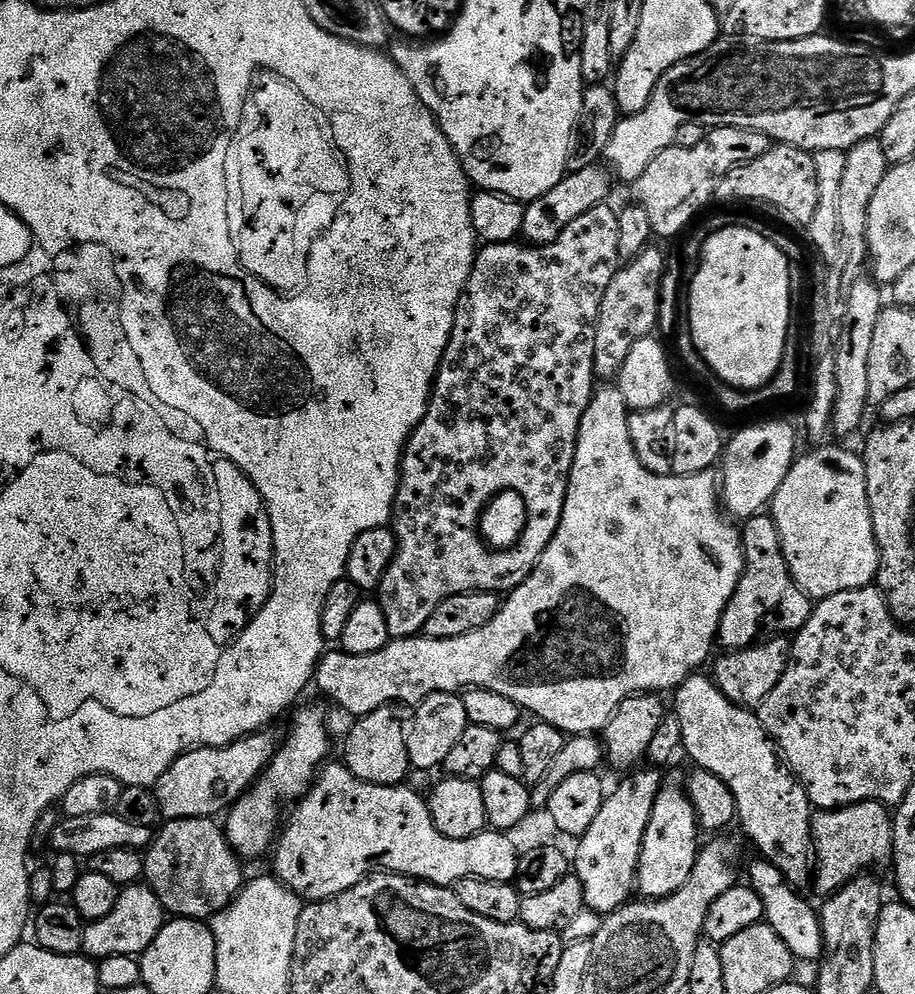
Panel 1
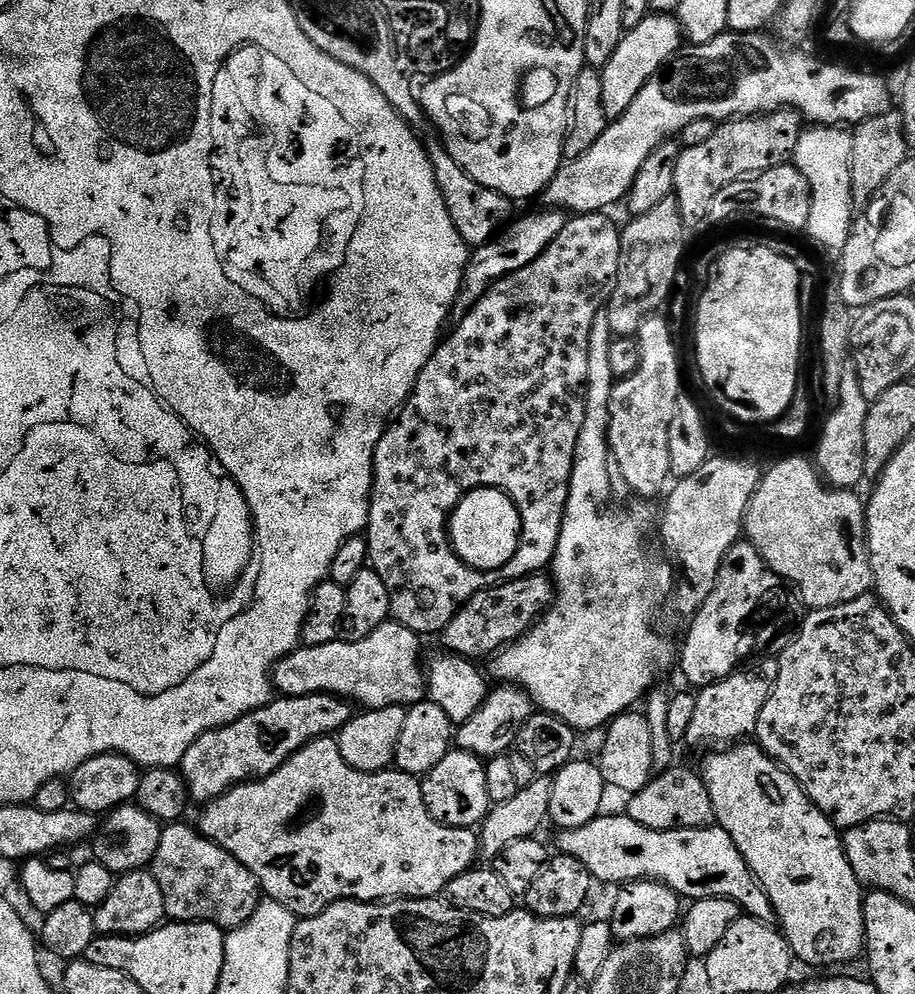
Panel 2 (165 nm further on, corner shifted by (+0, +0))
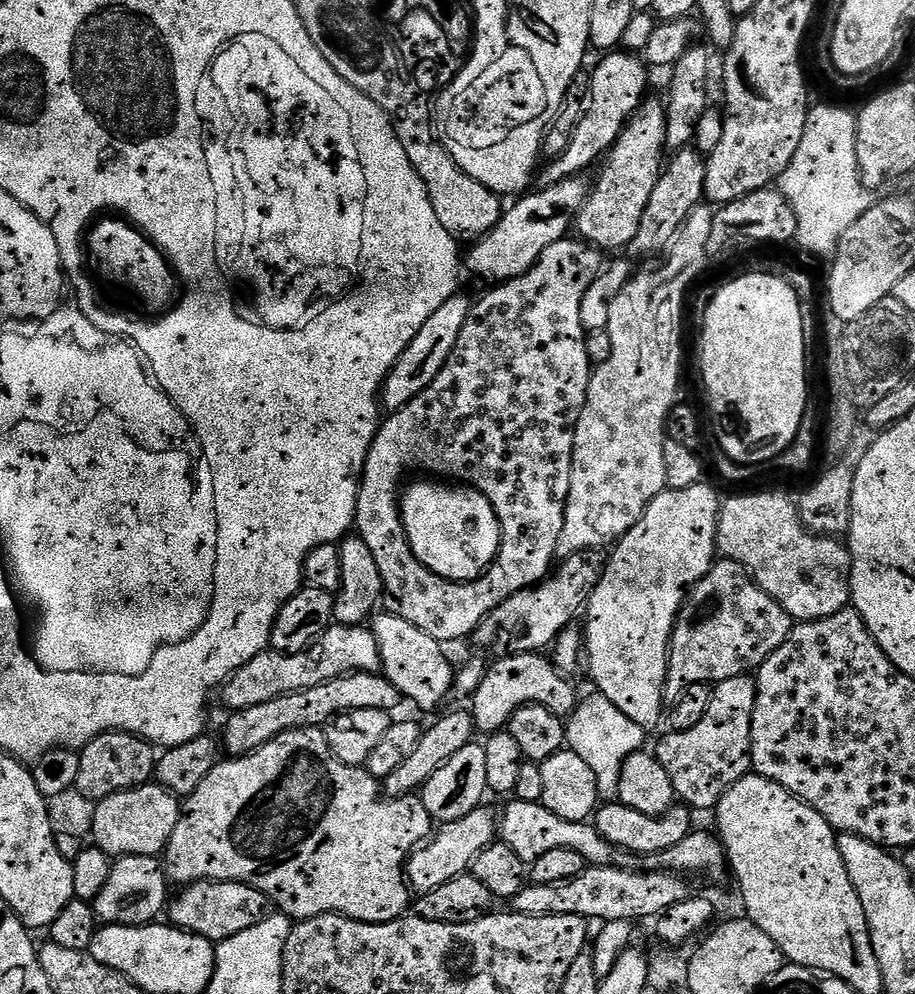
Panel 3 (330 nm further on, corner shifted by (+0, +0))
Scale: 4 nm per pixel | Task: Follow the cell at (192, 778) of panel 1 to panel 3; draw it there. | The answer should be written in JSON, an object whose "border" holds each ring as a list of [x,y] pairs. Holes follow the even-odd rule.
{"border":[[[349,672],[322,686],[307,688],[301,692],[292,692],[288,696],[279,696],[262,706],[250,706],[229,715],[228,725],[222,735],[222,748],[229,757],[245,756],[270,742],[278,734],[289,732],[292,728],[318,728],[342,712],[350,710],[382,710],[391,713],[392,708],[402,704],[398,689],[382,674],[374,672]]]}

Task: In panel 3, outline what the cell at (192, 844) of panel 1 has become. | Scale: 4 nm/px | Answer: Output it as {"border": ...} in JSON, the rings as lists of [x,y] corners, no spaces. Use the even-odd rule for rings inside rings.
{"border":[[[197,880],[194,884],[181,887],[166,905],[166,916],[175,927],[185,932],[204,936],[207,940],[219,942],[250,930],[270,915],[270,901],[266,894],[249,884],[235,884],[233,880]]]}

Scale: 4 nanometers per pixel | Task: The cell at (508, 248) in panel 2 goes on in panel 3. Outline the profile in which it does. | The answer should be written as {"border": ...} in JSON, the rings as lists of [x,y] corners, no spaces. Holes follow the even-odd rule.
{"border":[[[457,294],[442,302],[442,306],[438,306],[438,310],[434,310],[434,314],[426,318],[422,330],[414,334],[414,342],[410,342],[410,346],[402,350],[402,358],[394,362],[390,374],[384,379],[382,408],[385,413],[391,414],[406,406],[406,402],[418,398],[418,394],[422,394],[422,390],[426,390],[426,386],[430,386],[430,382],[438,378],[442,366],[446,366],[446,358],[450,358],[454,346],[458,346],[458,334],[462,334],[462,326],[466,326],[468,317],[472,314],[473,303],[473,297]]]}

